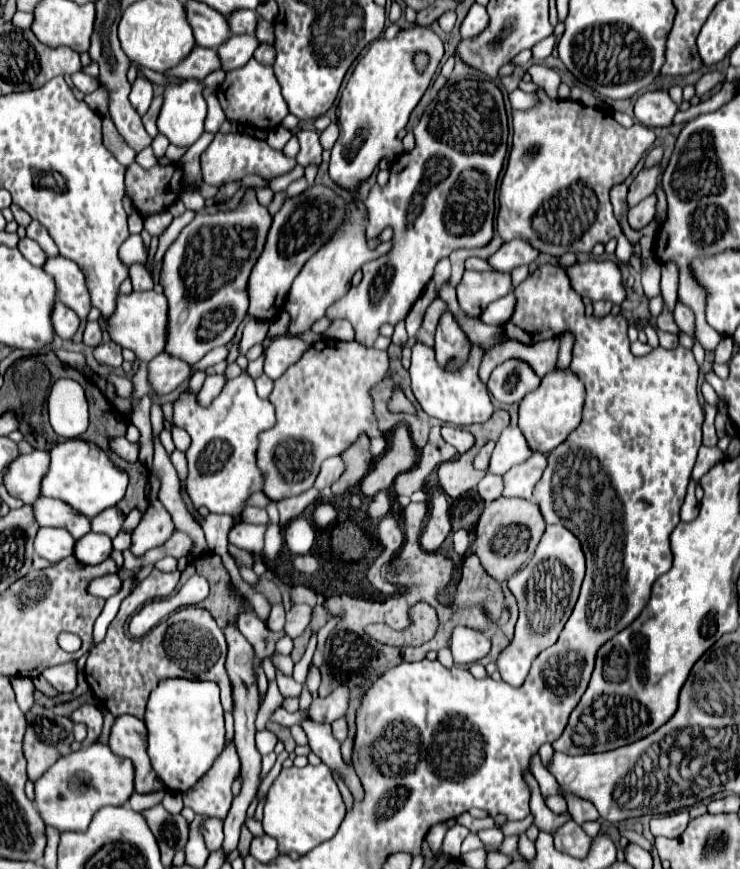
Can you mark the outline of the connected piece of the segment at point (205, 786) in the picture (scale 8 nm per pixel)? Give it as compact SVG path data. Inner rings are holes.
M228 741L224 751L216 757L216 763L206 771L204 779L184 793L184 805L194 813L206 817L224 819L232 803L232 783L240 777L240 759L236 755L234 741Z

